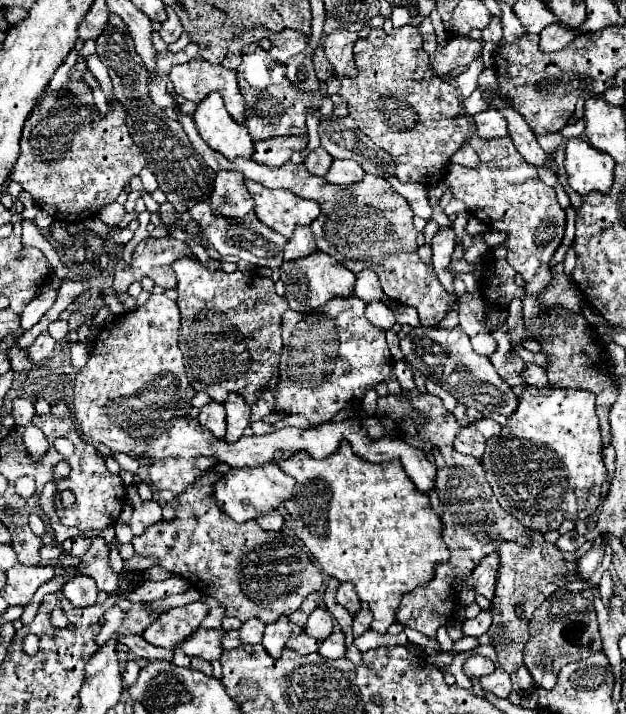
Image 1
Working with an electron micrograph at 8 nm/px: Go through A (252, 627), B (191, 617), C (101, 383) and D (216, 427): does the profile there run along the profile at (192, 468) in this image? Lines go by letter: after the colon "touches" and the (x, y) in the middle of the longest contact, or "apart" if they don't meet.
A: apart
B: apart
C: touches (186, 458)
D: apart

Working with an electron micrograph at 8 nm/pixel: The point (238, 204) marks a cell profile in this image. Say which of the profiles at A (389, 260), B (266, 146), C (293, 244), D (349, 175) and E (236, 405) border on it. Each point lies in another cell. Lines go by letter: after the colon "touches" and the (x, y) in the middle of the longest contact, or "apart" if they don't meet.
A: touches (236, 171)
B: apart
C: apart
D: apart
E: apart

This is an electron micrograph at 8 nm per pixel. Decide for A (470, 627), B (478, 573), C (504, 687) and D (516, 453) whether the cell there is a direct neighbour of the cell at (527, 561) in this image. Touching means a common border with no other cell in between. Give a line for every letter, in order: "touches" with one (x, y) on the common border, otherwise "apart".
A: touches (491, 620)
B: touches (496, 575)
C: touches (503, 669)
D: touches (535, 530)

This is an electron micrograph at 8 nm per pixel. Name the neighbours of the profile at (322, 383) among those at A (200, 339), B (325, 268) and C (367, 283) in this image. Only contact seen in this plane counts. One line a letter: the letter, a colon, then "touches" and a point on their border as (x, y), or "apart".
A: touches (282, 340)
B: touches (320, 305)
C: touches (360, 298)

